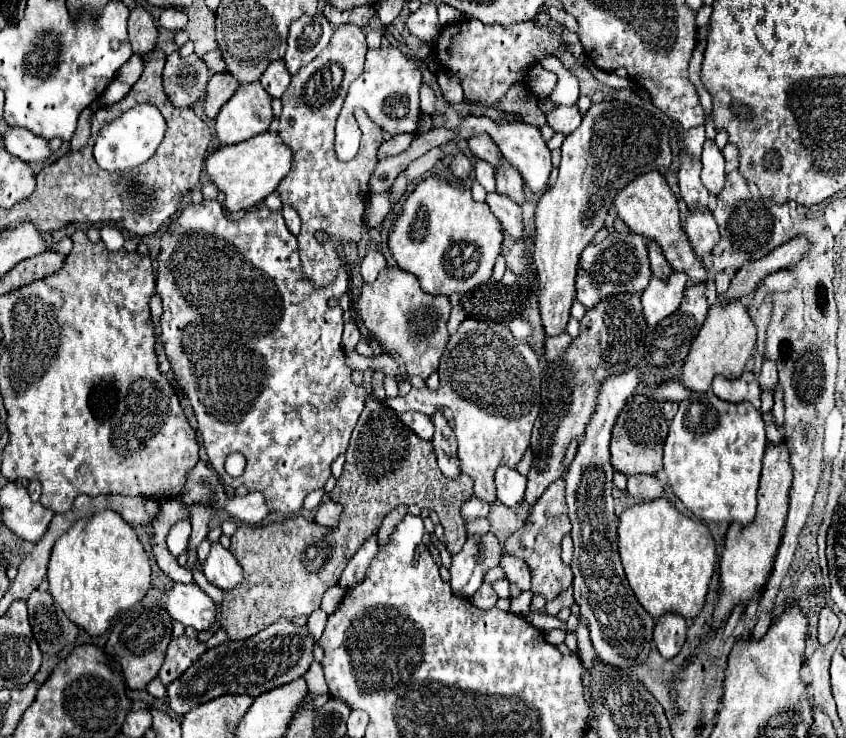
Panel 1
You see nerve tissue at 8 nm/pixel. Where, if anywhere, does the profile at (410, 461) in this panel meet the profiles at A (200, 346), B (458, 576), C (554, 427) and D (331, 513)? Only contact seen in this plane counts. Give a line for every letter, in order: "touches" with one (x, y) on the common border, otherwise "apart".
A: touches (355, 425)
B: touches (462, 547)
C: apart
D: touches (340, 515)

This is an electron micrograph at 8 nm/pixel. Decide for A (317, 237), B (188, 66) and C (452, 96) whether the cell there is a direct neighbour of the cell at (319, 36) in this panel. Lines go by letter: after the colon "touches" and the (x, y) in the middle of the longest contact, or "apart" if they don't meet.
A: touches (316, 55)
B: apart
C: apart

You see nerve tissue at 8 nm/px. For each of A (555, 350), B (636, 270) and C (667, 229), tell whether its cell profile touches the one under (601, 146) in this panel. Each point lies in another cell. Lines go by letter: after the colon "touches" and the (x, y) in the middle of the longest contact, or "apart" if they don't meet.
A: touches (555, 335)
B: touches (577, 266)
C: touches (633, 180)

